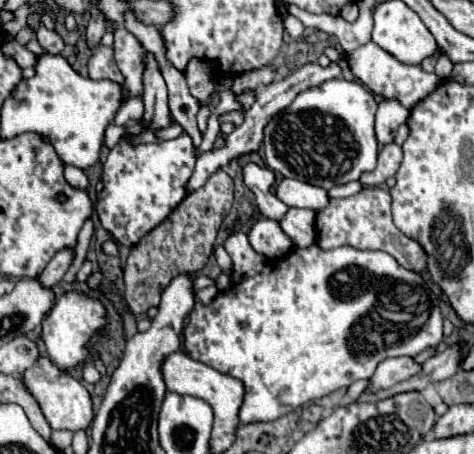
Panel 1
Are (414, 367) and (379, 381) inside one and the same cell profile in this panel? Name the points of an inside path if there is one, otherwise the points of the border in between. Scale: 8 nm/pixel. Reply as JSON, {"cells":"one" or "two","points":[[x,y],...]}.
{"cells":"one","points":[[394,367]]}

